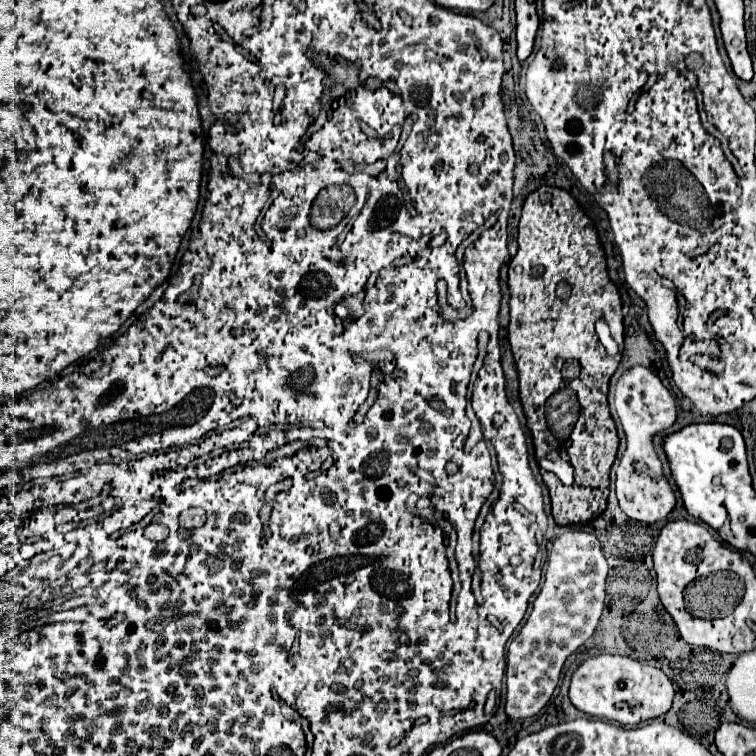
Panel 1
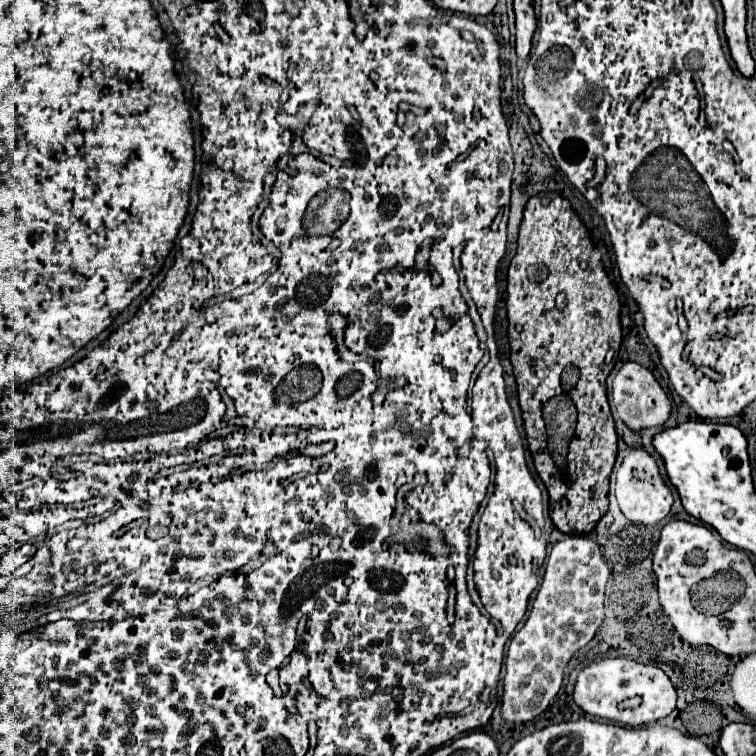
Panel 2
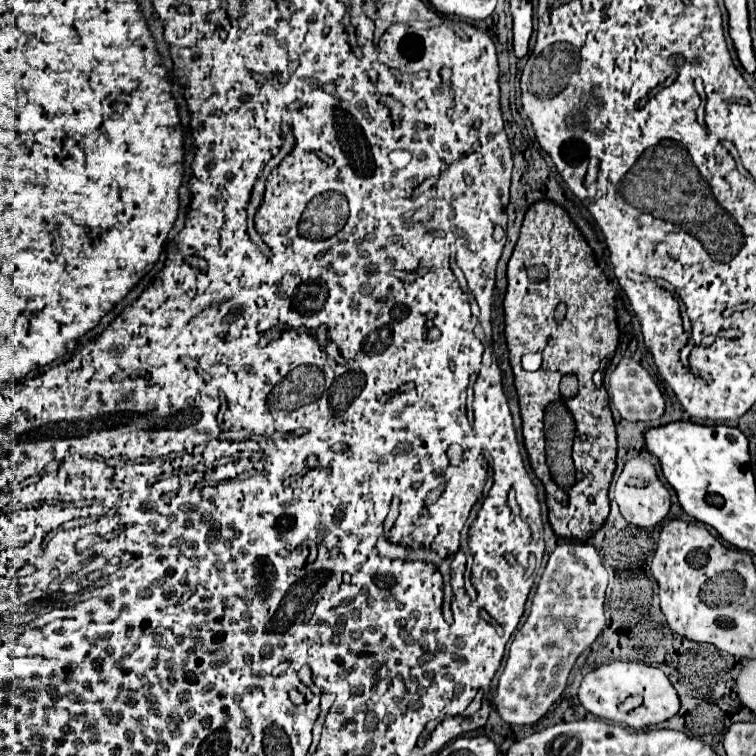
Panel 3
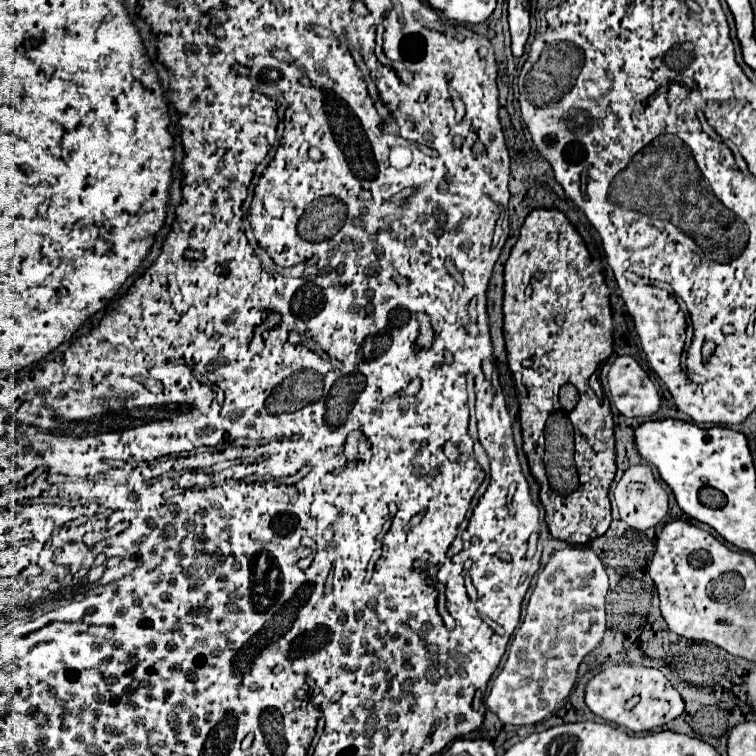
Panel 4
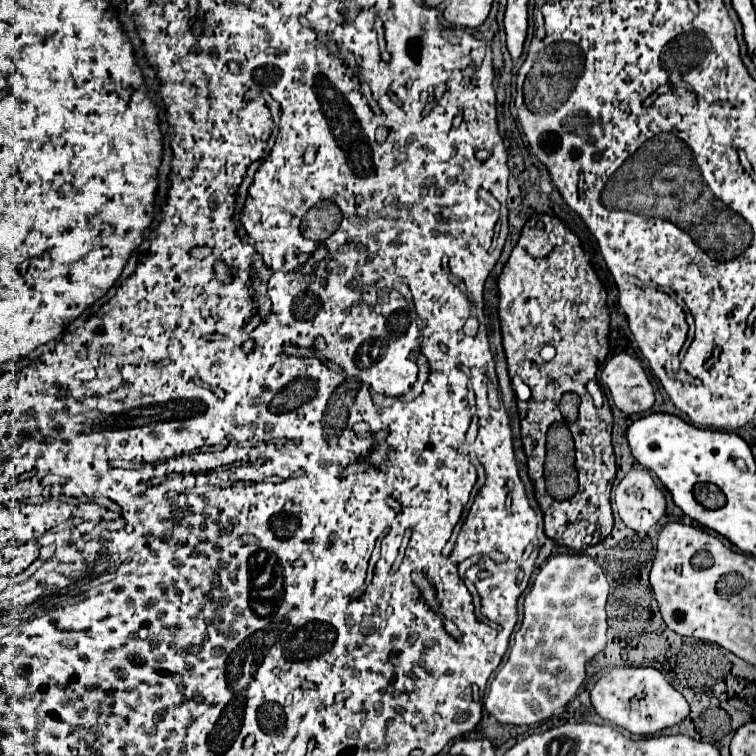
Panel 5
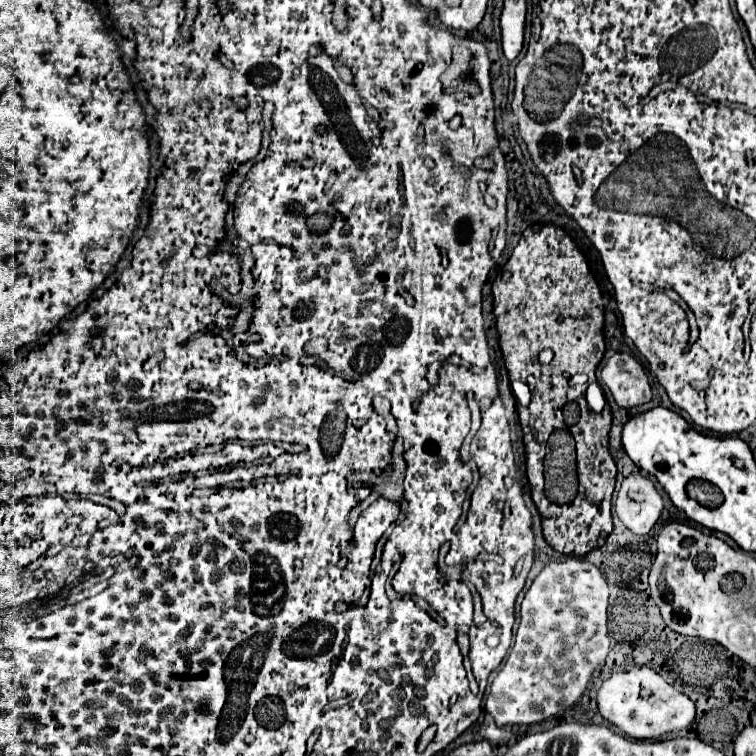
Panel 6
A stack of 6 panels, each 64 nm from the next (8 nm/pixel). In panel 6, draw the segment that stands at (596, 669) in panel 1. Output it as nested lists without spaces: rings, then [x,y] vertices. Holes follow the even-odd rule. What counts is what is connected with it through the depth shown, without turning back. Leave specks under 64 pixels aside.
[[[650,668],[612,674],[598,690],[598,710],[624,734],[636,740],[658,740],[666,732],[688,728],[696,718],[696,704]]]

